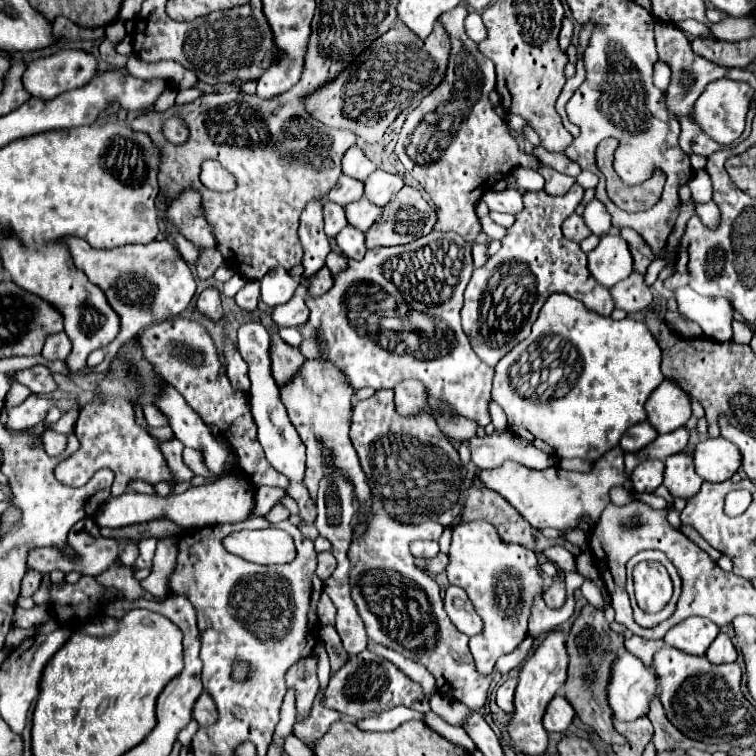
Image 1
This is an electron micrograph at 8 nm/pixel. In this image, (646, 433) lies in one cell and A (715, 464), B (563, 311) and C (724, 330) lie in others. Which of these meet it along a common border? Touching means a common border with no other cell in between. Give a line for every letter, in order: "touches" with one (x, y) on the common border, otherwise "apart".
A: apart
B: touches (628, 429)
C: apart

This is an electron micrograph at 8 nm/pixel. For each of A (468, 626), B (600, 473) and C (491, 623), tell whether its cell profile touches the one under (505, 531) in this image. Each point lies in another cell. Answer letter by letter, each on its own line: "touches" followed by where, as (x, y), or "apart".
A: apart
B: touches (509, 504)
C: touches (500, 536)

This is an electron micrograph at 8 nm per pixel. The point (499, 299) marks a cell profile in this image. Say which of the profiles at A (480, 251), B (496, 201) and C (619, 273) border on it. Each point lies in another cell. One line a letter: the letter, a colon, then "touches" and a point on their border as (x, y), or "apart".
A: touches (482, 265)
B: touches (523, 205)
C: touches (592, 274)

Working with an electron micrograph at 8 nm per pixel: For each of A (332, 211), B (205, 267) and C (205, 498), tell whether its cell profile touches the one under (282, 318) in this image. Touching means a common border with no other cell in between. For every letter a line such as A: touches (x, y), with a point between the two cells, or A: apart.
A: apart
B: apart
C: apart

